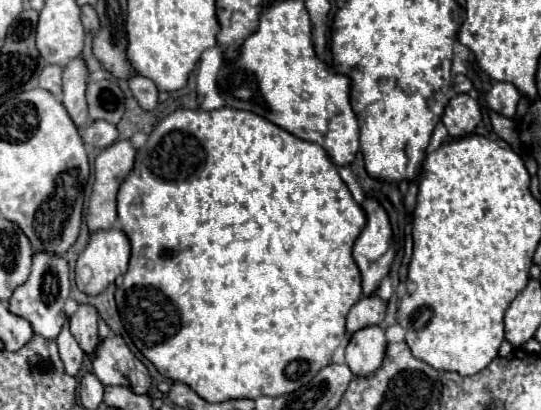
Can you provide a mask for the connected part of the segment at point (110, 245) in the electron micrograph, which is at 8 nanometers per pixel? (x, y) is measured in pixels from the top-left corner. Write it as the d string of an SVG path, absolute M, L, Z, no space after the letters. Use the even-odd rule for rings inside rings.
M109 229L91 235L89 245L77 259L75 283L87 295L103 293L119 275L127 273L131 245L123 231ZM79 271L91 271L87 279Z

